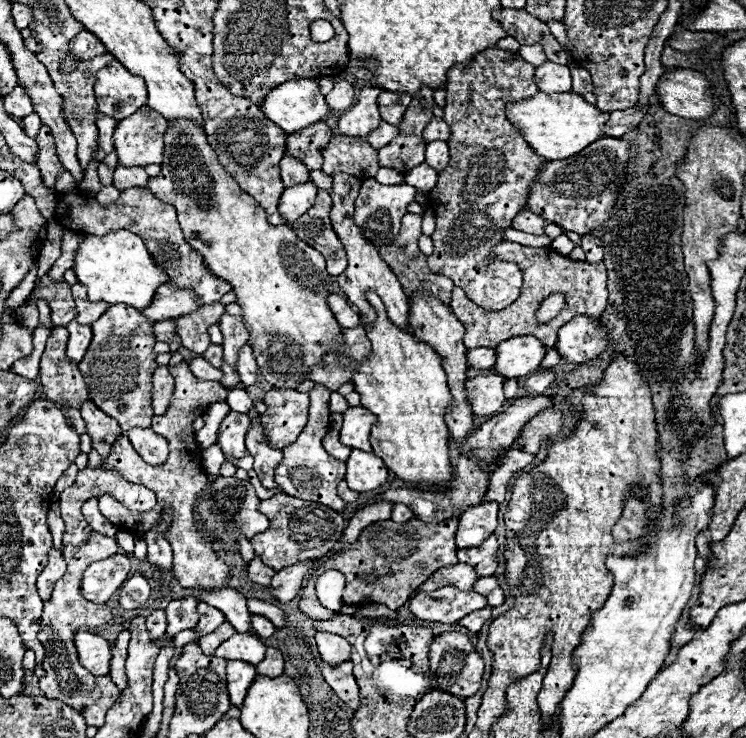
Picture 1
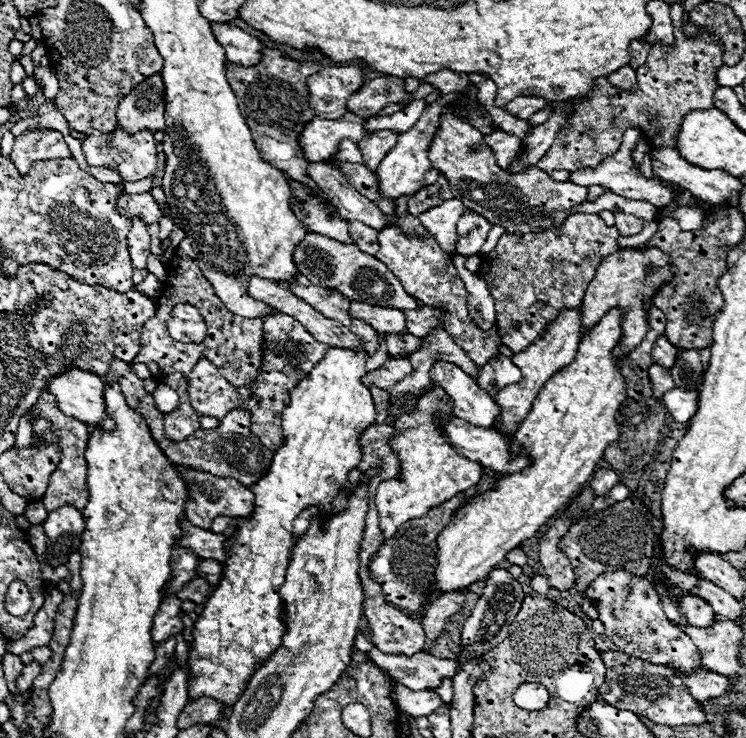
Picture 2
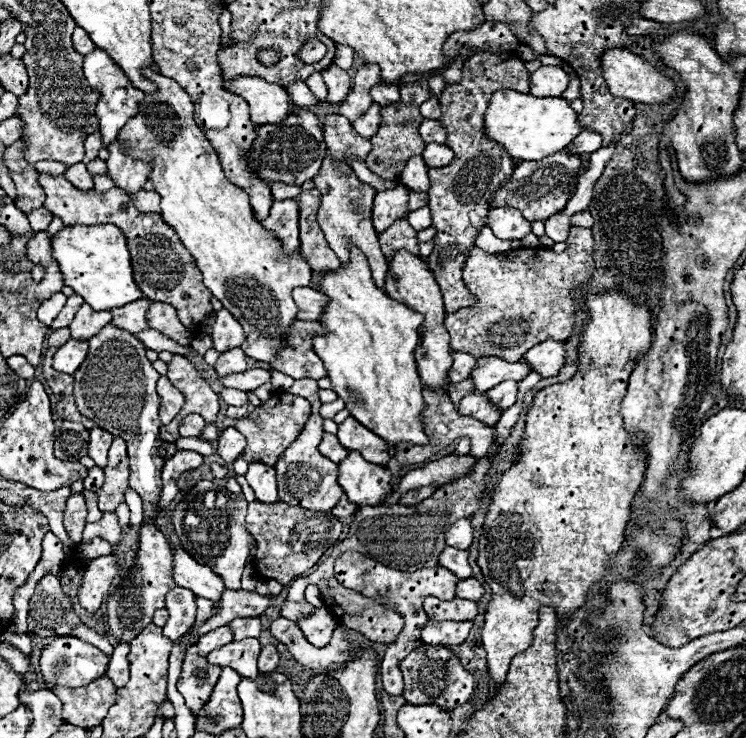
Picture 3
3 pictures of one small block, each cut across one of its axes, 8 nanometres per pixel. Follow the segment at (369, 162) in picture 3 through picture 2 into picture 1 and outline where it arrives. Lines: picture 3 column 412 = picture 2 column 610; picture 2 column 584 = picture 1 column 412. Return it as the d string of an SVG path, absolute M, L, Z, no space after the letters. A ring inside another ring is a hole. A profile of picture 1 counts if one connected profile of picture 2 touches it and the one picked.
M422 86L408 106L408 112L404 112L402 122L398 124L398 136L378 150L378 162L384 168L394 168L402 174L412 170L416 164L424 162L424 150L426 142L422 140L424 124L432 118L432 88Z

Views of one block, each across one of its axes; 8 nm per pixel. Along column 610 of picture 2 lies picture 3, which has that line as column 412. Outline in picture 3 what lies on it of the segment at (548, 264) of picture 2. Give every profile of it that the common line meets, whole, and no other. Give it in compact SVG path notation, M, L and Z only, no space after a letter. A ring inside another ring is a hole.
M408 220L394 222L388 230L380 232L378 238L380 238L380 248L388 260L398 250L408 250L408 252L420 256L418 242L416 242L416 230L408 224Z

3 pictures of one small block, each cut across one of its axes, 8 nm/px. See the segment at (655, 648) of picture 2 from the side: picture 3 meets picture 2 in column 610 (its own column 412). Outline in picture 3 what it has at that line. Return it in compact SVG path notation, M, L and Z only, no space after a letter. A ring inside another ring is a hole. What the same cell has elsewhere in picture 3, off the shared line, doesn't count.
M344 552L342 556L338 556L336 562L334 562L334 576L336 576L336 580L340 580L340 584L344 584L346 588L358 590L364 596L370 596L370 598L386 596L386 606L404 614L406 626L402 628L396 642L388 646L388 650L384 654L384 660L380 664L384 692L390 692L392 696L400 696L402 688L404 688L404 682L402 682L402 672L400 672L398 664L400 664L400 660L404 660L408 656L408 652L416 650L416 646L422 644L422 638L420 638L422 630L420 628L426 626L429 621L423 610L424 596L436 596L440 600L454 600L454 590L456 590L458 578L452 572L448 572L446 568L440 568L440 566L422 568L422 570L416 570L416 572L392 570L388 566L374 564L374 560L362 556L360 552Z

